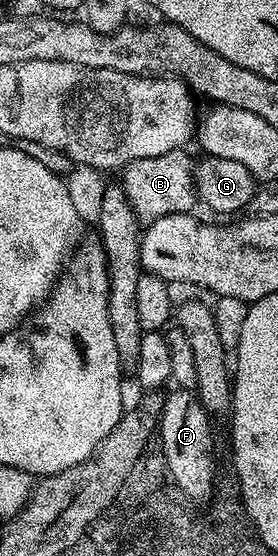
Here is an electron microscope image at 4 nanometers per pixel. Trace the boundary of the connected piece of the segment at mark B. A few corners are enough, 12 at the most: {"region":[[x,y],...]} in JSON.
{"region":[[177,150],[124,165],[141,222],[197,207],[194,160]]}

